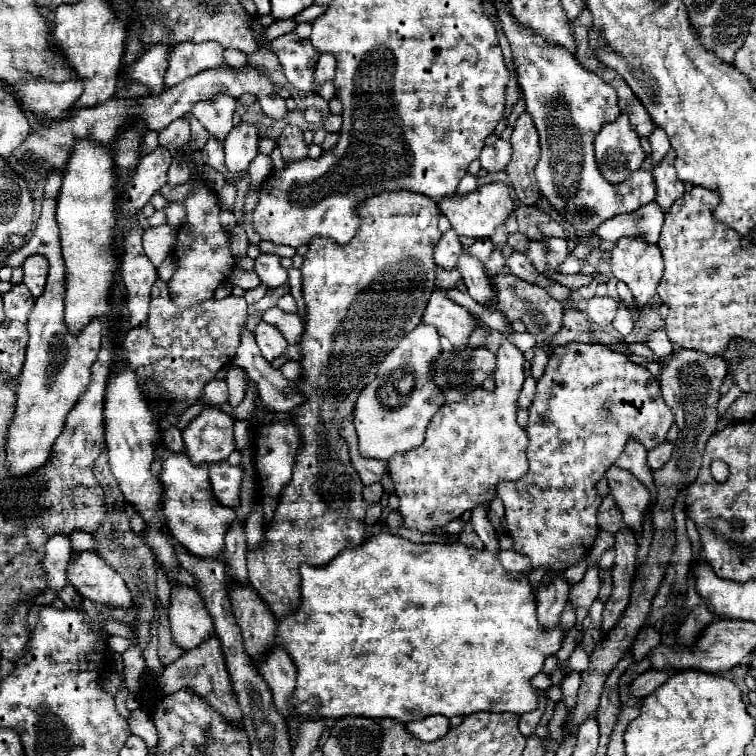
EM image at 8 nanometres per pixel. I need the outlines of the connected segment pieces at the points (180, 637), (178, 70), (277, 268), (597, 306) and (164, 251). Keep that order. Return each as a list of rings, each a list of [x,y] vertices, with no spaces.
[[[172,587],[172,605],[168,607],[168,617],[170,617],[170,631],[172,631],[172,643],[178,645],[182,651],[190,651],[200,647],[206,639],[214,637],[214,623],[212,617],[206,611],[206,605],[202,597],[190,589],[190,587]]]
[[[216,41],[208,43],[180,43],[170,49],[168,71],[164,75],[164,85],[174,87],[180,81],[212,69],[224,61],[222,45]]]
[[[258,255],[254,271],[268,287],[288,285],[288,271],[280,265],[278,255]]]
[[[592,297],[586,305],[588,321],[592,321],[598,327],[612,325],[616,311],[618,311],[618,301],[614,301],[612,297]]]
[[[168,223],[158,227],[148,227],[142,235],[144,251],[156,269],[162,265],[166,257],[172,255],[174,243],[176,243],[176,229],[170,227]]]

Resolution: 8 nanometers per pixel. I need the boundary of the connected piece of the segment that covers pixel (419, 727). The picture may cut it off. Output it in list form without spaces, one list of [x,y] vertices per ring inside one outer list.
[[[426,717],[424,721],[412,721],[406,729],[422,741],[438,741],[448,733],[450,723],[446,717]]]

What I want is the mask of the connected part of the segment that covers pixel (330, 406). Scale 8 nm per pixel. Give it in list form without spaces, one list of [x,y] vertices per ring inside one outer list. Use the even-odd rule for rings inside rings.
[[[388,191],[388,193],[378,193],[378,195],[372,195],[372,197],[370,197],[370,199],[366,199],[366,201],[362,201],[362,203],[360,203],[360,205],[358,205],[358,217],[360,217],[360,229],[358,229],[358,233],[356,233],[356,235],[354,235],[354,237],[352,237],[352,241],[350,241],[350,243],[344,243],[344,245],[340,245],[340,243],[336,243],[336,241],[334,241],[334,239],[330,239],[330,237],[312,237],[312,239],[310,239],[310,243],[308,243],[308,247],[310,247],[310,251],[308,251],[308,253],[306,253],[306,257],[304,257],[304,265],[302,265],[302,269],[300,269],[300,271],[302,271],[302,293],[304,293],[304,301],[306,301],[306,307],[308,307],[308,315],[306,315],[306,331],[304,331],[304,335],[302,335],[302,343],[300,343],[300,345],[302,345],[302,349],[304,349],[304,351],[306,351],[306,357],[304,357],[304,359],[302,359],[302,361],[300,361],[300,363],[302,363],[302,367],[304,367],[304,379],[300,379],[300,383],[298,383],[298,387],[300,387],[300,391],[302,391],[302,393],[304,393],[304,395],[306,395],[306,397],[308,397],[308,401],[306,401],[306,403],[304,403],[304,405],[300,405],[300,409],[298,409],[298,411],[294,411],[294,413],[292,413],[292,415],[294,415],[294,417],[292,417],[292,423],[294,423],[294,425],[296,425],[296,427],[298,427],[298,429],[300,429],[300,433],[302,433],[302,449],[300,449],[300,453],[298,453],[298,459],[296,459],[296,465],[294,465],[294,475],[292,475],[292,481],[290,481],[290,485],[286,485],[286,487],[284,487],[284,491],[282,491],[282,499],[280,499],[280,503],[278,503],[278,509],[276,509],[276,517],[274,517],[274,519],[272,519],[272,523],[270,523],[270,525],[268,525],[268,527],[266,527],[266,529],[264,529],[264,545],[262,545],[262,547],[260,547],[260,549],[258,549],[258,551],[250,551],[250,553],[246,553],[246,559],[248,559],[248,573],[250,573],[250,585],[252,585],[252,587],[254,587],[254,591],[256,591],[256,593],[258,593],[258,595],[260,595],[260,597],[262,597],[262,601],[264,601],[264,603],[268,603],[268,607],[270,607],[270,609],[272,609],[272,613],[274,613],[274,617],[276,617],[276,619],[280,619],[280,617],[286,617],[286,615],[290,615],[290,613],[292,613],[292,611],[296,611],[296,609],[298,609],[298,605],[300,605],[300,565],[302,565],[302,563],[306,563],[306,565],[312,565],[312,567],[320,567],[320,565],[326,565],[326,563],[328,563],[328,561],[332,561],[332,559],[334,559],[334,557],[336,557],[336,555],[338,555],[338,553],[342,553],[342,551],[344,551],[344,549],[354,549],[354,547],[356,547],[356,545],[362,545],[362,543],[364,543],[364,541],[366,541],[366,529],[364,529],[364,517],[366,517],[366,507],[368,507],[368,505],[366,505],[366,501],[364,501],[364,497],[362,497],[362,481],[360,481],[360,477],[358,477],[358,473],[356,473],[356,469],[354,469],[354,467],[352,467],[352,463],[350,463],[350,455],[348,455],[348,445],[346,445],[346,441],[344,441],[344,439],[342,439],[342,437],[340,437],[340,433],[338,433],[338,429],[340,429],[340,425],[342,425],[342,421],[344,421],[344,419],[346,419],[346,417],[350,417],[350,415],[352,415],[352,413],[354,413],[354,403],[356,403],[356,397],[358,397],[358,395],[360,395],[360,391],[362,391],[362,389],[364,389],[364,385],[368,385],[368,383],[370,383],[370,381],[372,381],[372,379],[374,379],[374,377],[376,377],[376,371],[378,371],[378,365],[380,365],[380,361],[384,361],[384,357],[386,357],[386,353],[388,353],[388,351],[390,351],[390,349],[394,349],[394,347],[396,347],[396,345],[398,345],[398,341],[400,341],[400,339],[402,339],[402,337],[404,337],[404,335],[406,335],[406,333],[410,333],[410,331],[412,331],[412,329],[414,329],[414,327],[416,327],[416,325],[418,325],[418,323],[420,323],[420,321],[422,321],[422,313],[424,313],[424,309],[426,309],[426,303],[428,303],[428,297],[430,297],[430,295],[432,295],[432,291],[434,291],[434,289],[436,289],[436,283],[434,283],[434,281],[436,281],[436,273],[434,273],[434,269],[436,269],[436,265],[434,265],[434,259],[432,259],[432,251],[434,251],[434,243],[438,243],[438,239],[440,239],[440,237],[442,237],[442,233],[440,233],[440,231],[438,231],[438,227],[436,227],[436,225],[438,225],[438,217],[440,217],[440,211],[438,211],[438,209],[436,209],[436,201],[434,201],[434,199],[430,199],[430,197],[426,197],[426,195],[420,195],[420,193],[412,193],[412,191]],[[322,375],[326,375],[326,387],[328,387],[328,389],[326,389],[326,387],[320,387],[320,383],[318,383],[318,381],[322,381]]]

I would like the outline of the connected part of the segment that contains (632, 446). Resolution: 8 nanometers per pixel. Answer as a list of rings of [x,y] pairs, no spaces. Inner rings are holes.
[[[630,439],[628,443],[626,443],[626,447],[624,447],[624,453],[618,457],[618,461],[614,463],[616,467],[620,467],[620,469],[626,469],[626,471],[630,471],[634,477],[638,477],[646,487],[648,487],[648,491],[652,493],[652,497],[656,495],[654,493],[654,483],[652,483],[652,471],[648,469],[648,465],[646,465],[646,449],[634,439]]]

